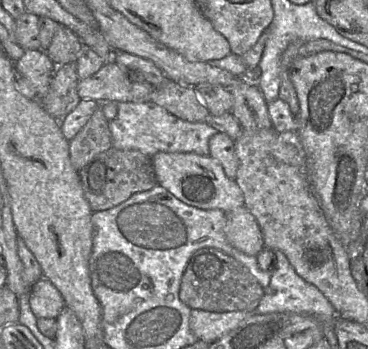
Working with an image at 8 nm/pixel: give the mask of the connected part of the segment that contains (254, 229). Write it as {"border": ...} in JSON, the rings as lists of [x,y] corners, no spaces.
{"border":[[[245,206],[226,214],[225,235],[228,242],[247,255],[257,256],[264,248],[264,240],[255,217]]]}

